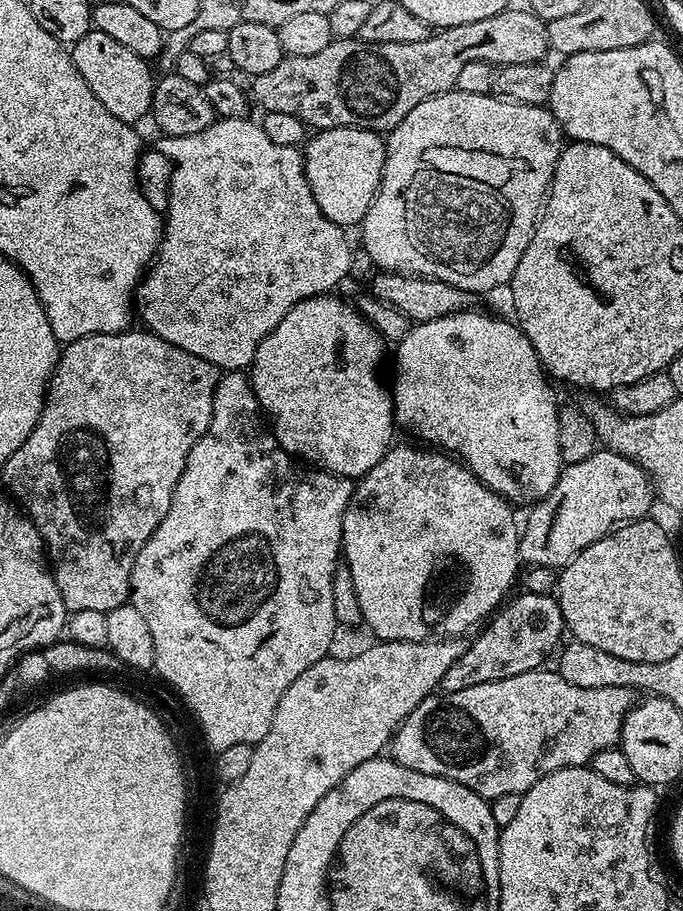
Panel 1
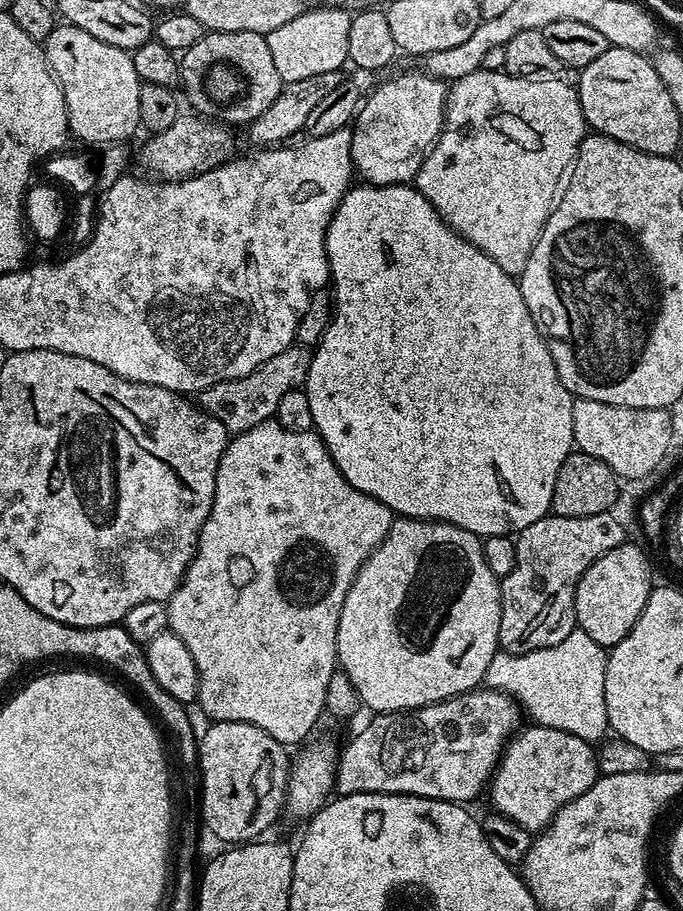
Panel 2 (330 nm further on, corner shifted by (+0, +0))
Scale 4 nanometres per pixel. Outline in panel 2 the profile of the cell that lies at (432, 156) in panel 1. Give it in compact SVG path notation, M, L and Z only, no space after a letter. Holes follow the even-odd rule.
M481 70L474 74L466 74L466 78L451 81L448 101L444 104L444 125L440 131L440 137L436 139L434 147L429 150L427 158L420 167L420 173L416 175L414 181L414 186L431 202L444 223L449 224L459 236L466 238L474 246L478 246L478 250L482 250L490 258L494 258L494 262L498 262L498 266L502 266L502 270L506 270L506 274L515 277L519 277L520 271L526 266L526 262L542 234L548 215L551 214L558 199L558 189L561 187L566 173L571 169L580 149L580 143L584 141L586 135L579 91L573 85L571 88L564 80L552 79L556 78L511 76L510 73L503 70L498 72Z

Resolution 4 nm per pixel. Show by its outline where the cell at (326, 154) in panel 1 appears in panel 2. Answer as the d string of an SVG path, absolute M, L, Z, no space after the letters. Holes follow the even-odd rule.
M417 70L417 72L404 72L401 76L378 85L369 96L367 93L351 125L352 167L355 175L363 183L390 186L415 181L422 162L436 144L436 139L440 137L444 125L444 104L448 101L448 89L449 85L445 81L438 80L423 70Z

